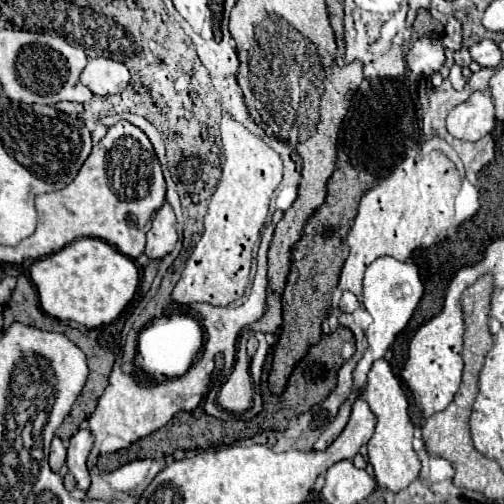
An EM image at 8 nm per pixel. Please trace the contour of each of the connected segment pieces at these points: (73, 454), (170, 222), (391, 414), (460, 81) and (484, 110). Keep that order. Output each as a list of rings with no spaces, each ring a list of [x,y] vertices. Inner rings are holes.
[[[83,425],[83,427],[79,427],[79,431],[69,439],[69,447],[67,447],[67,467],[69,467],[69,471],[75,475],[77,485],[79,485],[79,489],[83,489],[83,491],[87,491],[87,487],[89,487],[89,483],[91,483],[91,481],[89,481],[89,471],[87,471],[87,467],[85,467],[85,461],[87,461],[87,455],[89,455],[89,451],[91,451],[93,443],[95,443],[93,433]]]
[[[163,203],[161,209],[153,215],[151,229],[147,233],[145,255],[149,259],[161,259],[173,251],[175,243],[177,243],[177,219],[173,207],[169,203]]]
[[[383,359],[375,361],[371,371],[369,371],[369,381],[367,381],[367,387],[365,387],[365,401],[369,403],[369,407],[371,407],[371,411],[377,419],[375,433],[369,439],[369,463],[375,469],[379,493],[383,493],[383,491],[399,493],[419,477],[421,459],[415,453],[415,449],[411,447],[413,425],[411,425],[409,413],[407,413],[409,403],[405,399],[405,393],[401,389],[399,379],[393,375],[389,363],[383,361]]]
[[[453,63],[453,65],[451,65],[451,75],[449,75],[449,79],[451,79],[453,88],[457,89],[457,91],[463,91],[465,87],[465,78],[461,71],[463,71],[463,67],[461,67],[461,65],[457,65],[457,63]]]
[[[483,91],[471,93],[471,97],[457,105],[447,117],[447,129],[453,137],[463,141],[477,141],[491,133],[495,127],[495,107],[489,95]]]

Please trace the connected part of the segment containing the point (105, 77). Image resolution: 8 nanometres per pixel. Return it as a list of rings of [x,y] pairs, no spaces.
[[[97,57],[89,59],[81,73],[81,83],[91,89],[93,95],[113,95],[119,93],[129,83],[129,71],[123,63]]]

